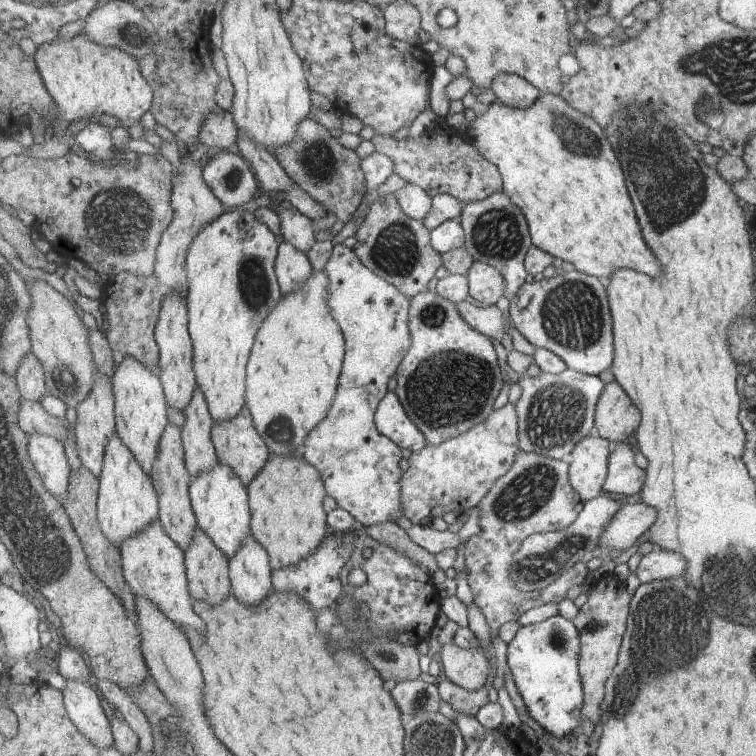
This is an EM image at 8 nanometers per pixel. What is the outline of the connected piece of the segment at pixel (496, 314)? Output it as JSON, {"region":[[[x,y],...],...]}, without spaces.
{"region":[[[463,301],[458,304],[459,310],[468,323],[489,337],[503,340],[507,335],[507,329],[512,327],[510,317],[505,317],[496,305],[477,306],[471,302]]]}

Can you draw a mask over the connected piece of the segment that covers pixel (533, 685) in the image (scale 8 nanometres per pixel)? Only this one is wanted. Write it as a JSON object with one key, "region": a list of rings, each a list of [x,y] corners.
{"region":[[[560,614],[546,621],[521,627],[507,648],[507,665],[512,674],[514,684],[521,694],[529,715],[551,736],[572,739],[573,730],[585,725],[583,707],[586,695],[579,670],[579,656],[582,652],[582,631],[572,620]]]}

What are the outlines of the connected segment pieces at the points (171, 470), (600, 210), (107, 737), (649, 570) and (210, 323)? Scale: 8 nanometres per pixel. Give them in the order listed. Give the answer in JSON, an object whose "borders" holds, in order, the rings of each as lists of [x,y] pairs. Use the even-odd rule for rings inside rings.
{"borders":[[[[169,422],[166,433],[163,434],[161,446],[159,446],[158,460],[152,472],[155,486],[158,487],[160,518],[167,534],[175,540],[186,552],[193,544],[195,534],[198,530],[198,519],[192,506],[190,496],[191,472],[187,470],[186,447],[183,444],[183,429]]],[[[543,93],[539,100],[528,108],[515,108],[501,102],[491,104],[487,112],[476,116],[471,128],[466,131],[465,135],[474,143],[479,154],[482,154],[497,165],[502,172],[504,192],[510,195],[511,200],[526,214],[529,226],[531,226],[531,236],[535,246],[545,250],[554,258],[560,258],[565,260],[565,262],[572,263],[575,269],[585,274],[600,277],[605,281],[608,281],[615,270],[619,270],[619,268],[633,268],[633,270],[639,270],[639,272],[643,272],[643,274],[647,274],[651,278],[657,278],[657,276],[661,275],[663,266],[661,266],[659,258],[653,254],[653,250],[651,250],[651,247],[647,244],[647,239],[644,237],[638,214],[635,212],[635,206],[633,206],[633,199],[629,194],[630,190],[627,190],[627,184],[625,184],[626,176],[623,168],[621,168],[622,164],[619,162],[619,158],[617,158],[607,134],[605,134],[605,129],[594,118],[594,115],[587,116],[587,114],[581,113],[580,110],[575,110],[562,95]]],[[[68,679],[64,688],[64,702],[71,720],[93,742],[109,750],[114,746],[114,734],[110,722],[110,708],[91,684]]],[[[656,546],[642,557],[636,574],[642,584],[647,584],[667,578],[683,577],[683,572],[687,568],[687,558],[683,554]]],[[[237,207],[209,222],[191,242],[187,259],[190,335],[194,344],[198,388],[206,395],[214,422],[233,420],[246,406],[247,367],[258,331],[282,300],[283,290],[275,270],[279,239],[280,236],[273,234],[263,222],[255,218],[253,211]]]]}

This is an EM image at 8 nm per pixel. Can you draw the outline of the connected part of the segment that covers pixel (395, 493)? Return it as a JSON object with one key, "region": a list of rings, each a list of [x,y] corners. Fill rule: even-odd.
{"region":[[[339,244],[334,247],[325,269],[331,278],[331,294],[327,302],[331,304],[335,320],[338,320],[346,335],[346,360],[339,378],[338,393],[335,396],[329,416],[317,428],[313,429],[303,448],[303,456],[311,466],[315,466],[323,476],[328,496],[335,498],[338,506],[345,508],[356,520],[368,529],[388,522],[395,522],[406,516],[402,498],[401,459],[402,448],[398,443],[384,435],[376,422],[379,403],[387,396],[389,378],[396,376],[399,366],[411,348],[410,304],[411,299],[393,286],[387,279],[367,268],[354,248]]]}

